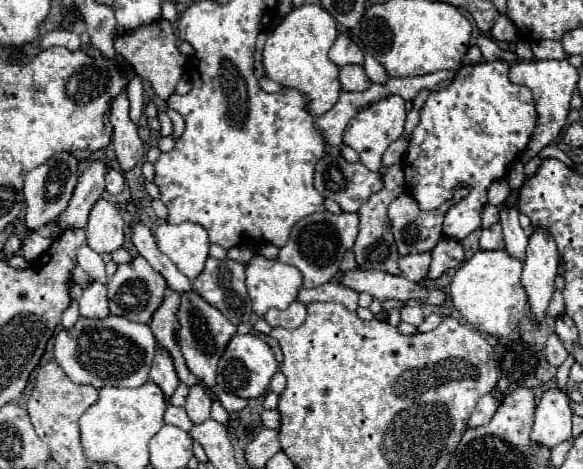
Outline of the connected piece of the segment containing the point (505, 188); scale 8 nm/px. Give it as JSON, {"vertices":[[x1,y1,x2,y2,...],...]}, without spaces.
{"vertices":[[502,178,500,182,494,182,488,190,488,204,494,204,494,206,500,206,508,196,510,196,510,184]]}

